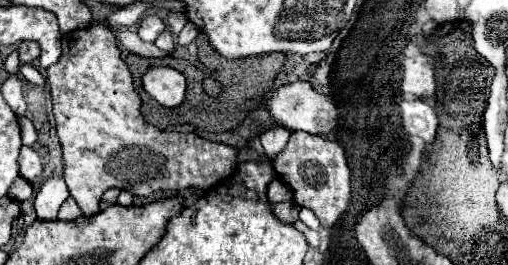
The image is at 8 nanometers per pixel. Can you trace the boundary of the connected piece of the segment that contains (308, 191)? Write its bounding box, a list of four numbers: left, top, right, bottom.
[273,130,351,226]

